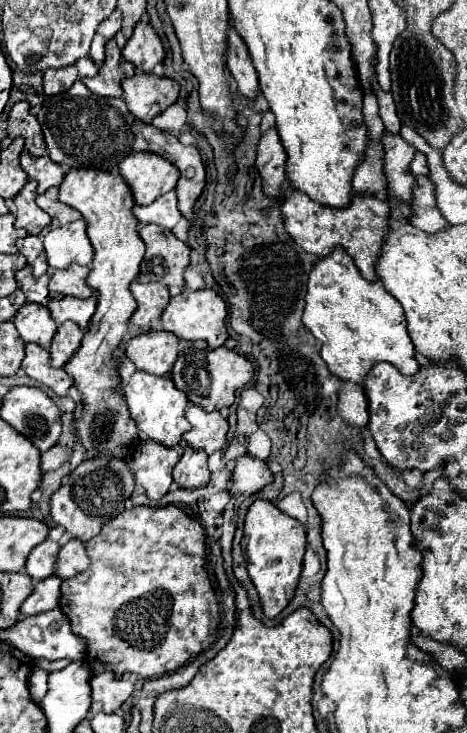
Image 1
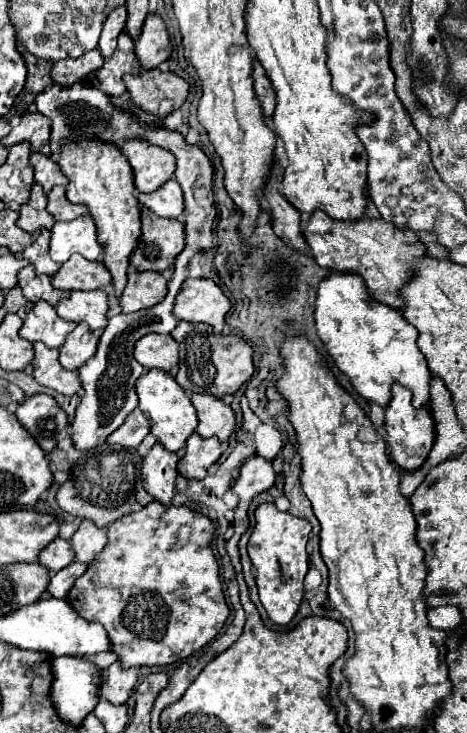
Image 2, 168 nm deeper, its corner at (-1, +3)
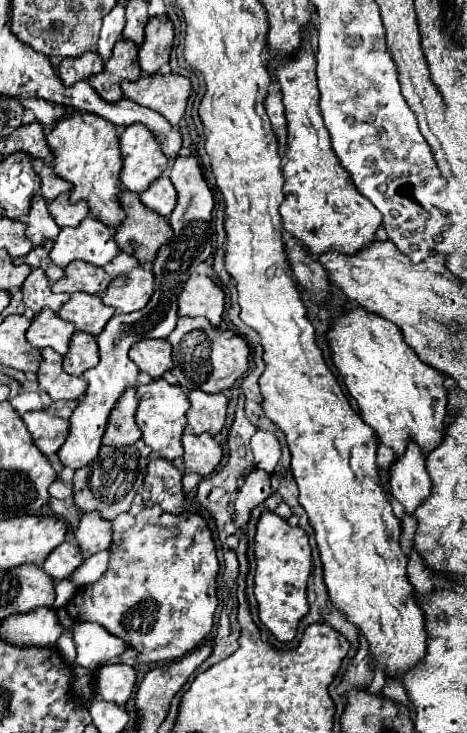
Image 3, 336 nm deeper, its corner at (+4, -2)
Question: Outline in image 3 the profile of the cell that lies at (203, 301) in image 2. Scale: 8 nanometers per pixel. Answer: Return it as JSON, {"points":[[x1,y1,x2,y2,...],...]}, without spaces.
{"points":[[193,274,179,294,179,316,205,316,219,326,225,310,225,292,209,278]]}

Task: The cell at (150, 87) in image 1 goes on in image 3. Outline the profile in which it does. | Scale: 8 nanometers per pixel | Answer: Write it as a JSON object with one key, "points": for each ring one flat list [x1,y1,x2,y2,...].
{"points":[[149,74,137,82,121,84,123,96,163,114,173,126,177,126,187,108,191,96,191,82,179,74]]}

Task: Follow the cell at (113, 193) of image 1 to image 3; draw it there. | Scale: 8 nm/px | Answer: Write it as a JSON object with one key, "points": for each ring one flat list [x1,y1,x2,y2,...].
{"points":[[69,110,47,134,47,144,55,154,53,170,59,178,69,180,73,184,71,202,85,200,93,214,101,218,101,222,115,228,123,220,123,210,117,202,117,194,121,192,119,172,121,172,121,150,119,150,119,136,117,128,103,120,97,114]]}

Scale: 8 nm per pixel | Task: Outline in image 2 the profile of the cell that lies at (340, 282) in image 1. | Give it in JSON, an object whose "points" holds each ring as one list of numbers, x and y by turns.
{"points":[[332,271,320,281,314,319,326,351,336,367,348,375,358,395,384,407,390,401,390,385,396,381,412,391,416,407,430,401,430,369,416,345,416,329,402,321,402,311,370,297,364,279,358,273]]}

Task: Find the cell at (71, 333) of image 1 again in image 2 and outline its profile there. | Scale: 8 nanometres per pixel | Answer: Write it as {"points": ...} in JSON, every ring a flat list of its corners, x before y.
{"points":[[78,323,76,329,66,337,60,347,60,363,64,369,80,369,96,353,98,337,88,329,88,325]]}

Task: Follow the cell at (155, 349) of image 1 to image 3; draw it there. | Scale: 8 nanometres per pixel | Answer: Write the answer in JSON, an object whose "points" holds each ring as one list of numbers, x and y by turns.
{"points":[[141,340,131,348,129,356,141,372,147,372,155,380,173,368,171,346,167,340]]}

